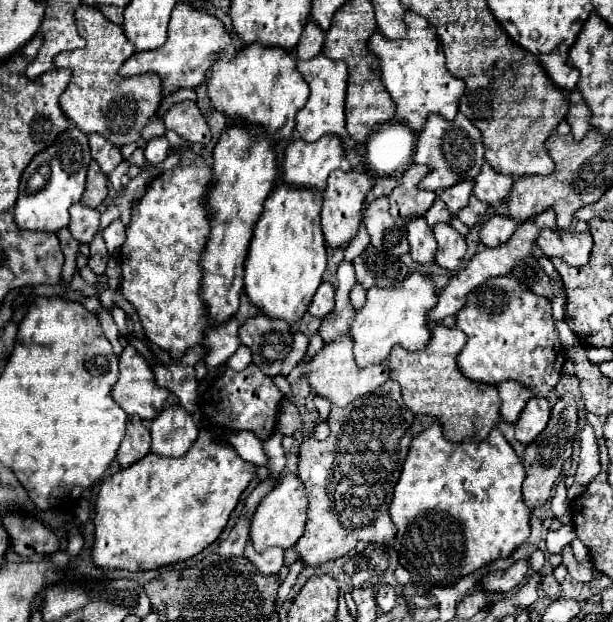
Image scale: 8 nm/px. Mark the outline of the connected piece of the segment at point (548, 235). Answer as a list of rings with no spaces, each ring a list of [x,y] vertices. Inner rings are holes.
[[[541,230],[537,246],[547,258],[561,258],[569,266],[583,266],[589,262],[593,248],[591,232],[573,232],[573,230]]]

